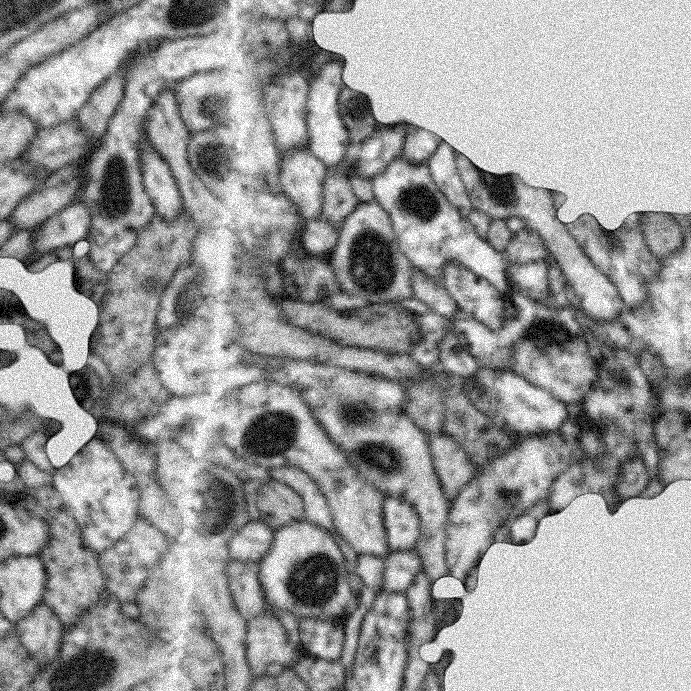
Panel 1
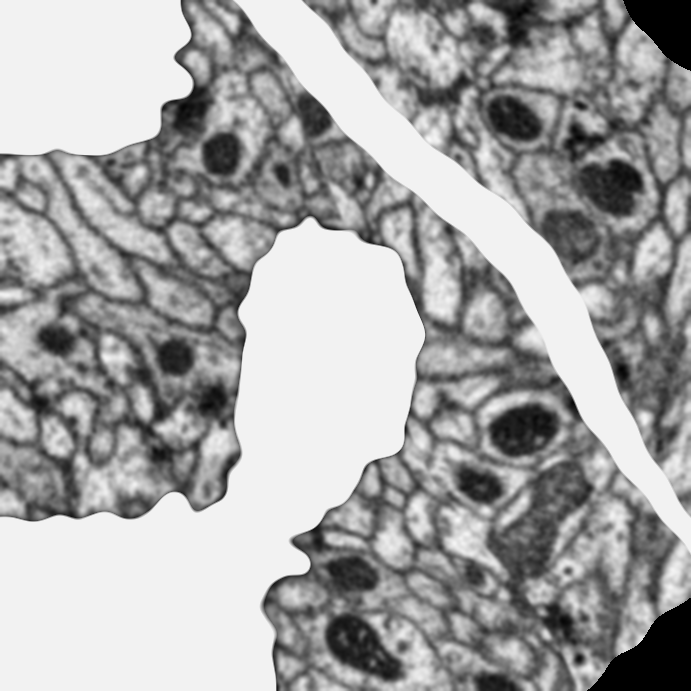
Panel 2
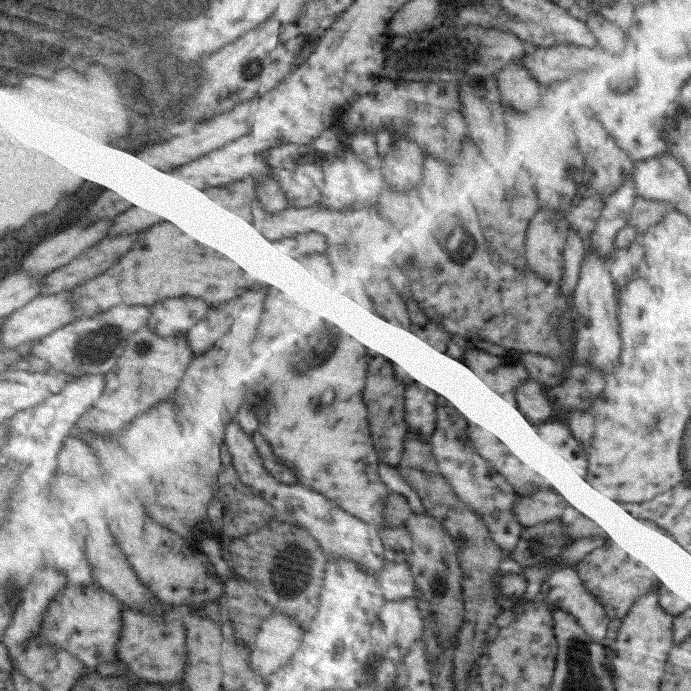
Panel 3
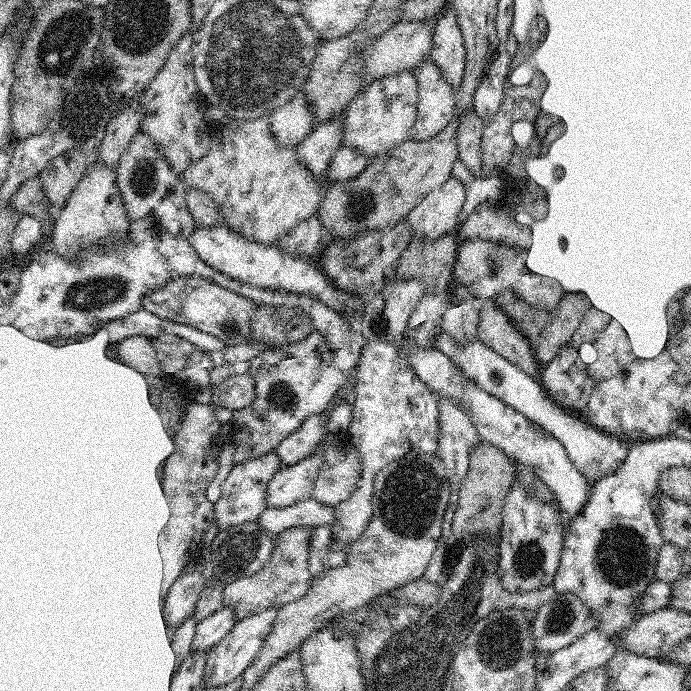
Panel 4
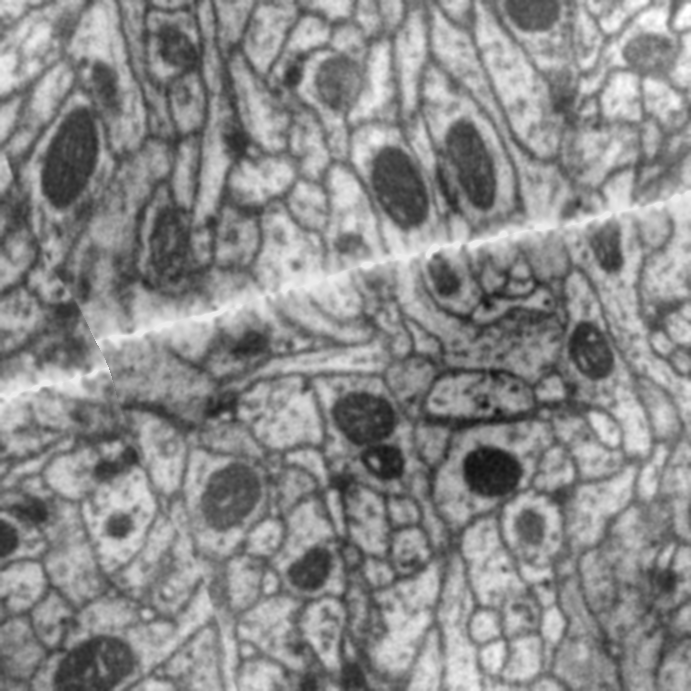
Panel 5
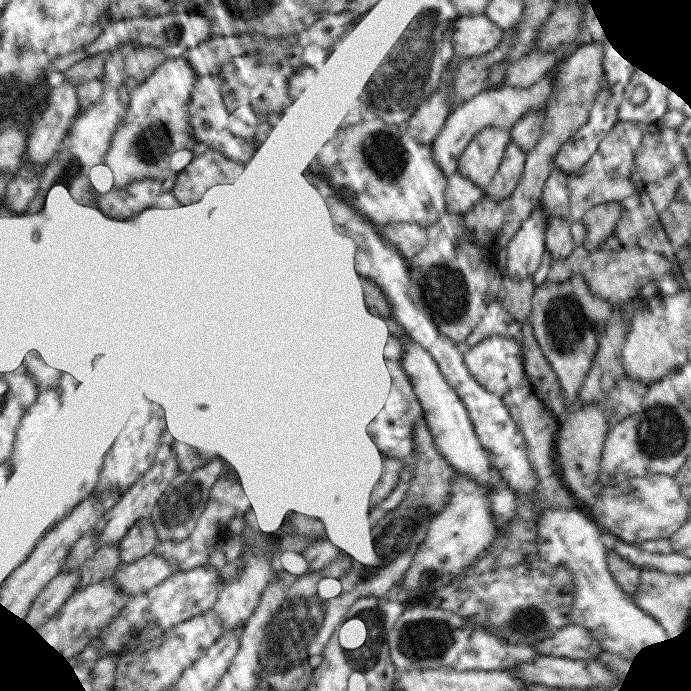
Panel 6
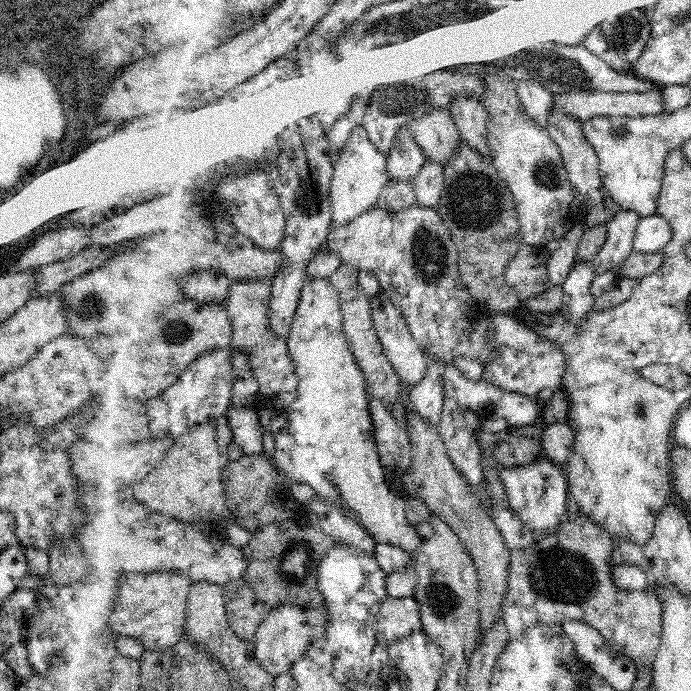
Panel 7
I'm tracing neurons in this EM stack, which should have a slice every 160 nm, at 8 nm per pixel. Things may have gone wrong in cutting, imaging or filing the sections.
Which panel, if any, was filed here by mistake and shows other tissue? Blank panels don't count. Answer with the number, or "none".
none

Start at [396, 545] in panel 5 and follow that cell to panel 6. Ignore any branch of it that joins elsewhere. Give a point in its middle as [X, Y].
[479, 161]

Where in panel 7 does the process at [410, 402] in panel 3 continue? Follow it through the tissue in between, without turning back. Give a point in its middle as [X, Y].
[427, 396]

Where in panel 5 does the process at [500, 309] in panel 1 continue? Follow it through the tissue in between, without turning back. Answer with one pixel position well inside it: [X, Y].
[449, 276]

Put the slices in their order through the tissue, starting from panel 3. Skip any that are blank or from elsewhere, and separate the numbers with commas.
3, 7, 2, 1, 5, 6, 4

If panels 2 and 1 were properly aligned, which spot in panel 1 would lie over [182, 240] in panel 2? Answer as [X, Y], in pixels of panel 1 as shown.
[398, 540]

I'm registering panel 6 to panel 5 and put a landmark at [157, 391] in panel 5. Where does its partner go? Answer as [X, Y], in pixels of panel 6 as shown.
[553, 469]

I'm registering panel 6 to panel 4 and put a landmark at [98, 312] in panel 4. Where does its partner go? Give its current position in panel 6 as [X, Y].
[119, 208]

